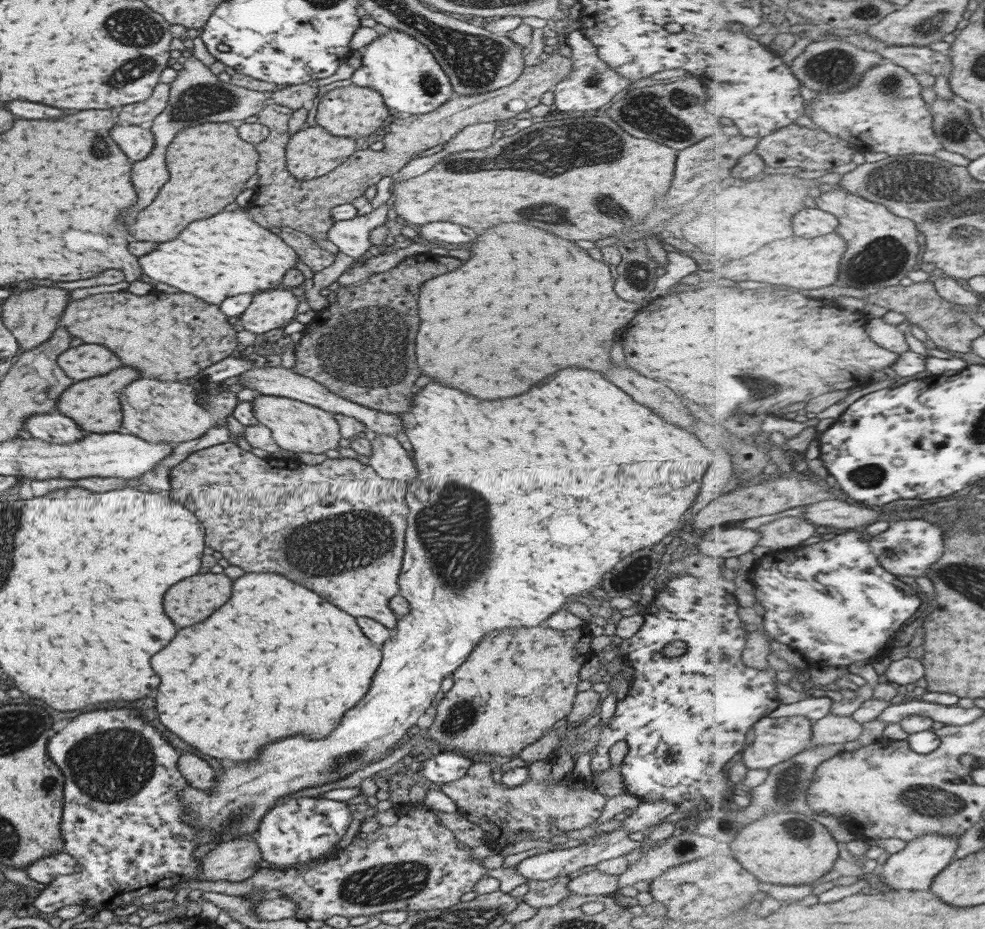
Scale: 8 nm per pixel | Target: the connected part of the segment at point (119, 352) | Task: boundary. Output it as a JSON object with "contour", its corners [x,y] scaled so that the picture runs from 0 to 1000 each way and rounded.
{"contour":[[[124,312],[115,316],[96,316],[82,323],[70,323],[62,336],[58,351],[64,351],[69,360],[76,365],[82,365],[85,370],[109,372],[127,394],[137,396],[139,403],[145,407],[157,407],[164,411],[197,412],[206,396],[222,388],[246,381],[240,367],[240,357],[230,343],[230,340],[222,335],[221,328],[210,327],[184,313],[169,316],[155,312],[148,318],[139,319]]]}

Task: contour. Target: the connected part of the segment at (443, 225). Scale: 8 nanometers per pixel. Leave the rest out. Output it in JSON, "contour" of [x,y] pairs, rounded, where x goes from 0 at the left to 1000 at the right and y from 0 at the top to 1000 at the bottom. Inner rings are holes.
{"contour":[[[434,239],[423,244],[425,254],[443,262],[474,263],[484,256],[484,252],[478,245],[464,243],[458,239]],[[446,258],[446,260],[444,260]]]}

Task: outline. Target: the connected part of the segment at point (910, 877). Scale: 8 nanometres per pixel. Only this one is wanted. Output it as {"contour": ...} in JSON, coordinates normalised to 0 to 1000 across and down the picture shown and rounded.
{"contour":[[[938,898],[921,907],[914,918],[906,919],[899,929],[891,934],[895,949],[909,958],[941,958],[957,936],[960,936],[970,924],[977,900],[959,900],[956,898]]]}

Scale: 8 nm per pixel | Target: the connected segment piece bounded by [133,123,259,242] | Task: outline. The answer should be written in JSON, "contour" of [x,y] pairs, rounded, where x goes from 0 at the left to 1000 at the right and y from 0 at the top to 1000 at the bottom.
{"contour":[[[209,132],[186,138],[182,144],[178,144],[168,166],[172,196],[159,207],[157,215],[139,230],[135,241],[137,258],[172,260],[192,239],[212,235],[237,217],[249,194],[260,186],[263,172],[259,159],[245,153],[245,149],[239,144],[241,142],[235,132]]]}

